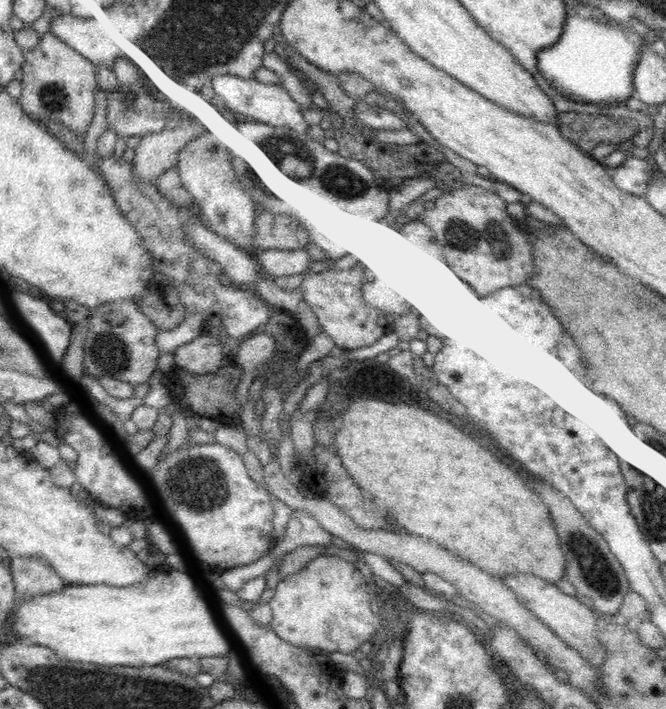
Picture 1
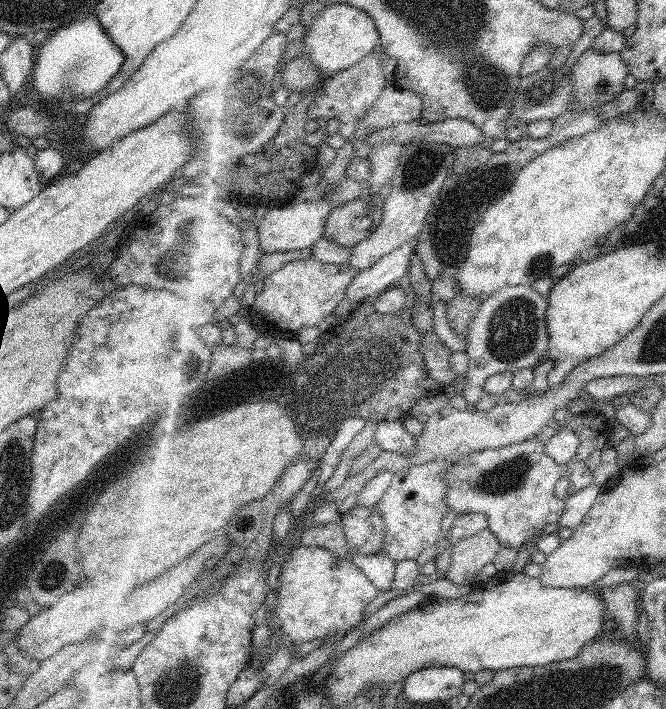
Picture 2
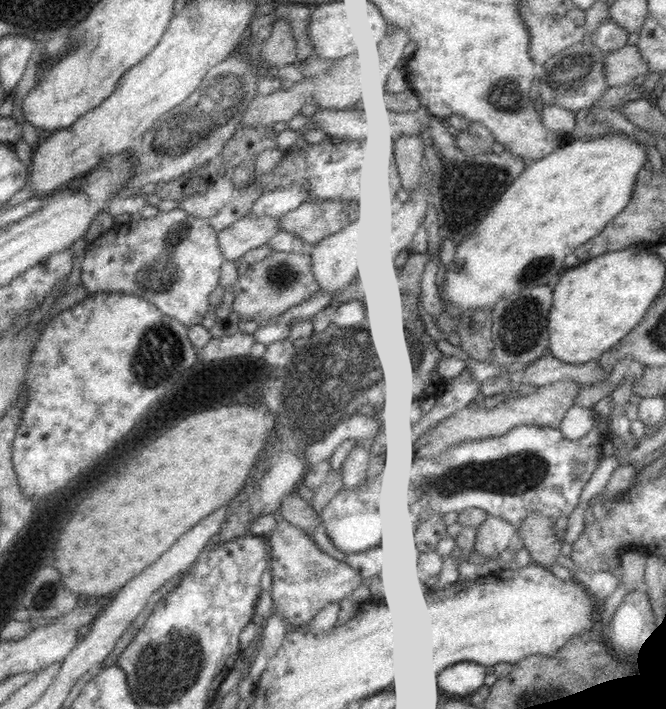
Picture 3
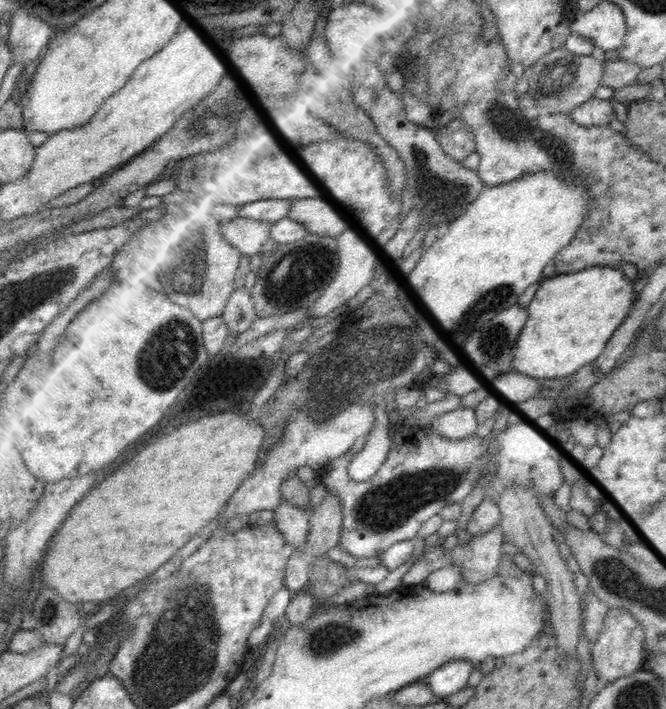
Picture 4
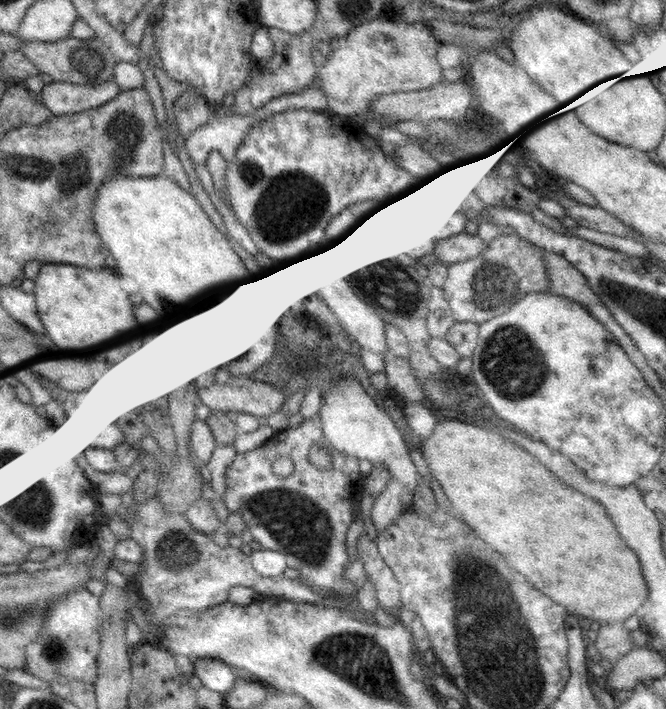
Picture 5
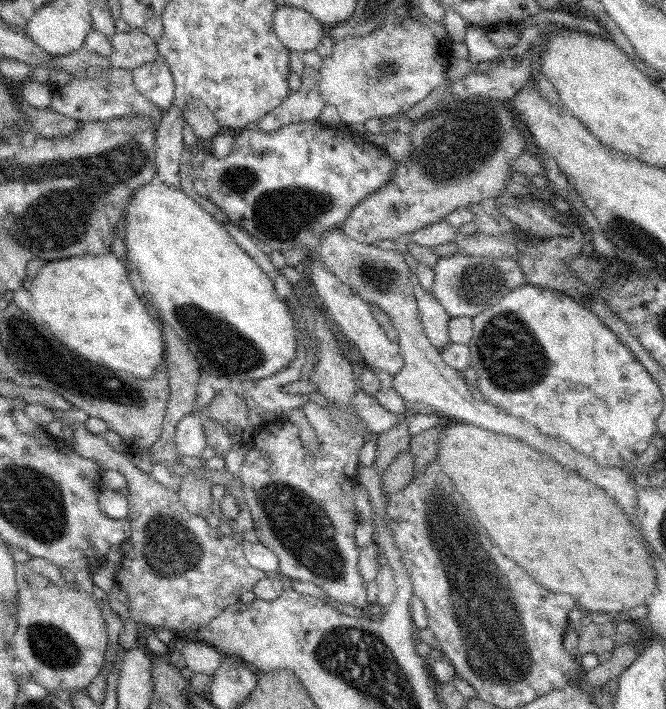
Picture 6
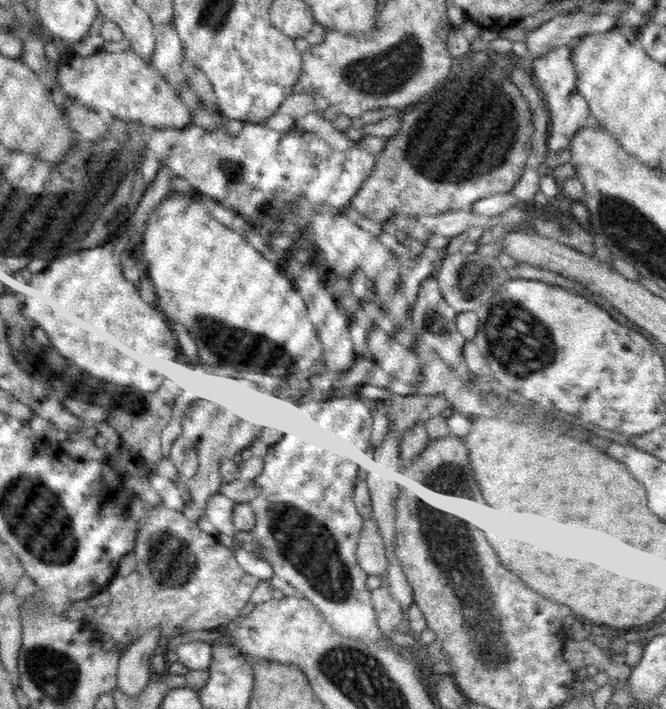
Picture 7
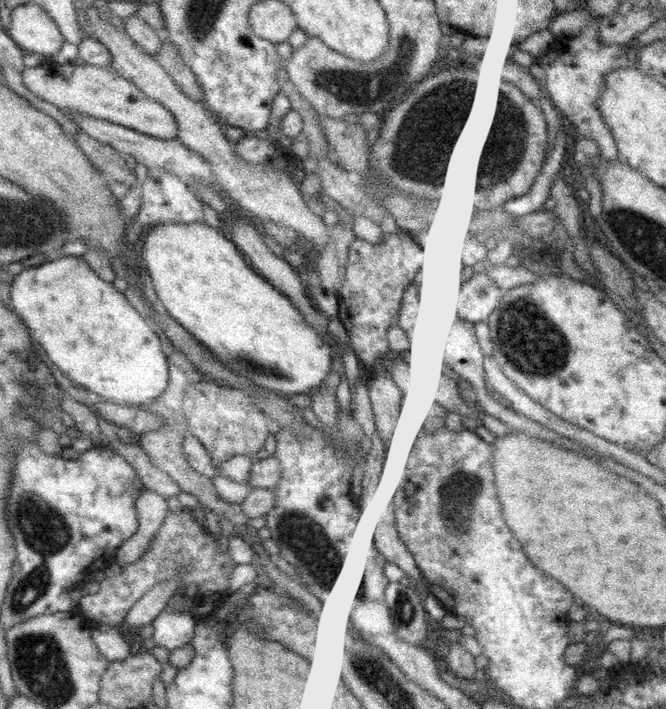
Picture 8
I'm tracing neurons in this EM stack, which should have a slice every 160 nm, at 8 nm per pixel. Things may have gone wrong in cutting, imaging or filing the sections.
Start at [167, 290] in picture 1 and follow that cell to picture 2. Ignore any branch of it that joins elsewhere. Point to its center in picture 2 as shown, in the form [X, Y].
[461, 310]

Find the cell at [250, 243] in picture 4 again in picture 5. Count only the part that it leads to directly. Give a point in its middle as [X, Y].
[456, 249]

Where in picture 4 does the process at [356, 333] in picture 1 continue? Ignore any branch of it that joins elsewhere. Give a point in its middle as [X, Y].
[298, 274]

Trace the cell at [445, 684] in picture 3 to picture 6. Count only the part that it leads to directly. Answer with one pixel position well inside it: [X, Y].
[202, 658]

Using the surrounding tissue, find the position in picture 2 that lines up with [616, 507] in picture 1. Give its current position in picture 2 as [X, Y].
[39, 490]

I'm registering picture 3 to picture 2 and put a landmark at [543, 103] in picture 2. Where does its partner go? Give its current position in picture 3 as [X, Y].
[555, 95]

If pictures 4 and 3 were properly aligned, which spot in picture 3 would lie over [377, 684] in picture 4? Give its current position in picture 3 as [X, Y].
[358, 685]

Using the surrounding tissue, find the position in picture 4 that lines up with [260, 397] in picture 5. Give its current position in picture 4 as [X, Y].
[422, 383]

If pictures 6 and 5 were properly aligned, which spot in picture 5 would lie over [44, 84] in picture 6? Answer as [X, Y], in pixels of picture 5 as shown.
[39, 80]

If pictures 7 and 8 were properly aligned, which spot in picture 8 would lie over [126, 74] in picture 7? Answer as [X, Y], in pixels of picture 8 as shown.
[99, 85]

